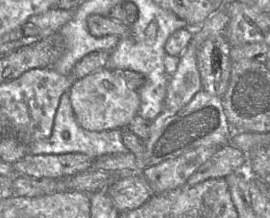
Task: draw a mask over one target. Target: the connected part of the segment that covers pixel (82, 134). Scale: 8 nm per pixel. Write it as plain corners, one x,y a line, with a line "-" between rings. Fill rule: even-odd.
66,92
62,95
56,110
51,136
30,144
28,155
83,153
96,159
105,154
127,153
128,151
122,141
122,129
91,131
82,128
75,118
69,93

